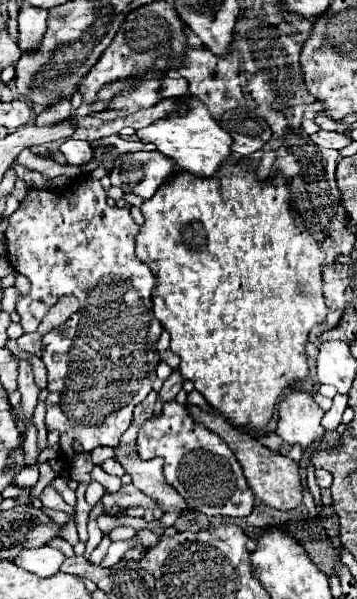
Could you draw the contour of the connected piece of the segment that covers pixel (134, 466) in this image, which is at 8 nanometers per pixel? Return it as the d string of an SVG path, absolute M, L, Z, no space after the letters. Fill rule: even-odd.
M117 446L115 460L125 468L125 472L131 476L133 484L141 492L147 492L147 496L157 500L163 512L167 512L169 506L185 506L185 500L179 496L179 492L171 488L163 478L163 458L139 460L137 446L131 448Z

